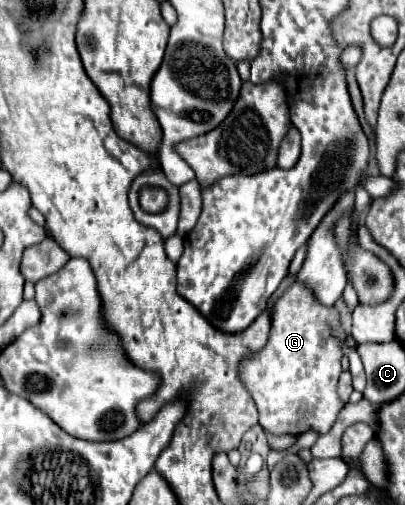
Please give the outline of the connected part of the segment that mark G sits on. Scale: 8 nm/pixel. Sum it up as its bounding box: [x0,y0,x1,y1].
[237,282,345,436]

